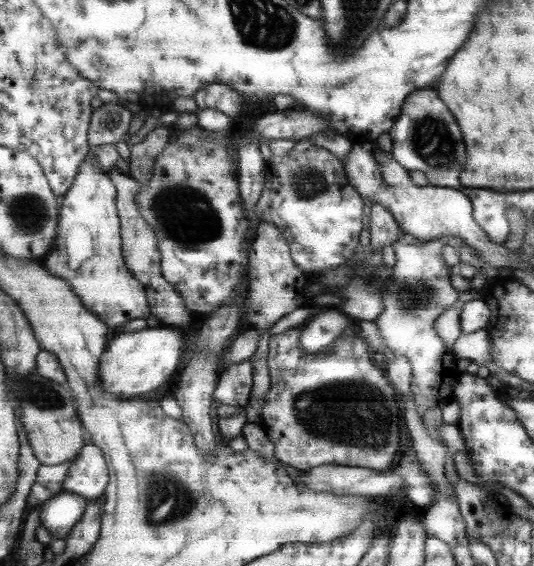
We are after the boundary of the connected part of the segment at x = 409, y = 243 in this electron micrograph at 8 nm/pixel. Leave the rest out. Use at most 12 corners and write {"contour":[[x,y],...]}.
{"contour":[[445,238],[394,243],[375,326],[413,368],[417,412],[452,403],[464,371],[435,324],[462,309]]}

